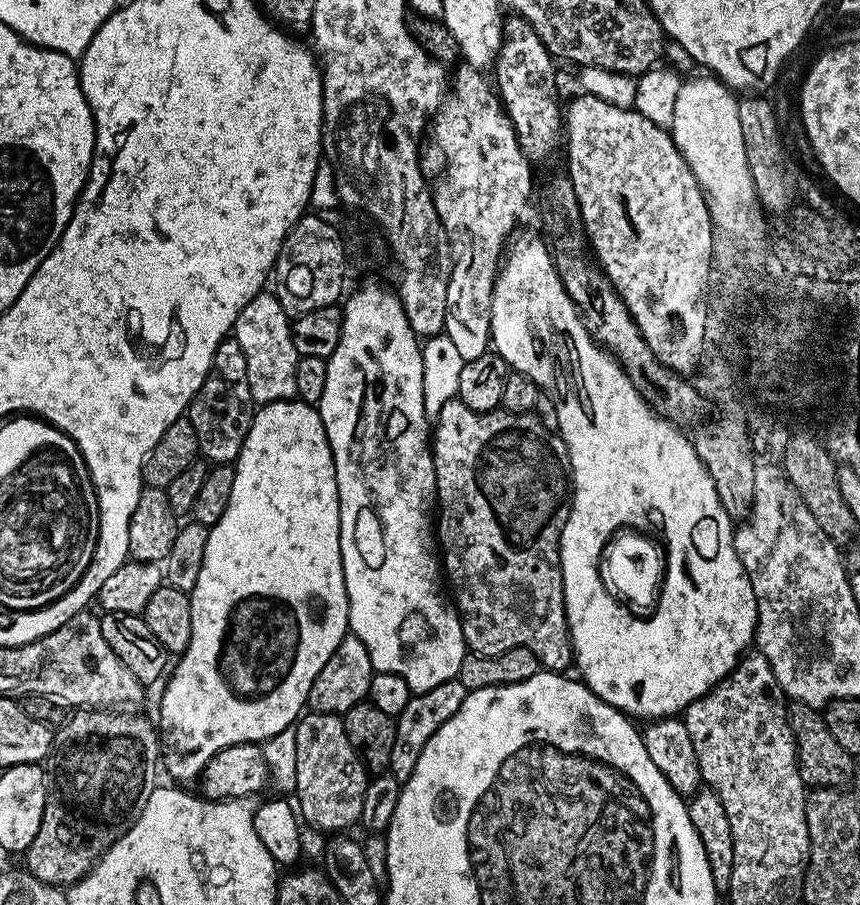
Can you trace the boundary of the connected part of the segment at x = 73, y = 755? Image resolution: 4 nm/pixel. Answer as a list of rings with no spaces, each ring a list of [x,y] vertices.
[[[88,708],[87,710],[76,710],[71,713],[72,717],[68,716],[67,719],[60,724],[59,727],[55,729],[54,735],[52,737],[52,750],[50,753],[50,761],[52,760],[52,765],[47,765],[46,772],[50,777],[48,780],[48,797],[46,798],[46,806],[42,810],[42,826],[38,826],[38,834],[34,834],[34,842],[30,842],[30,846],[28,847],[28,851],[26,853],[26,859],[28,859],[28,864],[26,864],[27,871],[32,873],[34,878],[38,878],[42,882],[46,882],[47,884],[54,884],[57,886],[71,886],[79,882],[79,880],[84,877],[88,873],[94,865],[96,865],[97,860],[103,856],[104,851],[108,849],[115,840],[118,839],[122,834],[126,834],[126,830],[130,830],[134,826],[134,822],[138,818],[138,814],[142,814],[142,810],[146,806],[146,802],[150,798],[150,794],[152,793],[152,789],[157,787],[158,780],[156,780],[156,764],[158,768],[158,761],[162,756],[162,740],[158,735],[156,736],[156,732],[152,729],[152,724],[147,720],[144,716],[135,716],[135,711],[132,710],[113,710],[112,708]]]

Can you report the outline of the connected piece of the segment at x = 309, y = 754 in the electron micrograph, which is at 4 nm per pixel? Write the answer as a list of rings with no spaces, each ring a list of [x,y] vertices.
[[[305,711],[297,719],[295,807],[303,823],[320,832],[340,834],[353,824],[359,825],[362,814],[362,794],[370,779],[360,756],[346,738],[344,721],[337,714]]]

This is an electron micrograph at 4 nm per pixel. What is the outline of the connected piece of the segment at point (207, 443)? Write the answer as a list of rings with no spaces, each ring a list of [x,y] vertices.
[[[226,338],[218,350],[214,350],[210,370],[188,404],[186,413],[190,426],[194,426],[194,434],[198,434],[200,456],[213,465],[236,461],[252,425],[253,411],[250,378],[246,374],[246,354],[235,338]]]

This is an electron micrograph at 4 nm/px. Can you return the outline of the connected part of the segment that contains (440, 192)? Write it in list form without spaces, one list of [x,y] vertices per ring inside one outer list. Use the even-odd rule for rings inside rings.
[[[465,62],[456,70],[456,77],[453,75],[450,80],[450,95],[431,117],[430,131],[422,144],[420,169],[429,181],[437,180],[440,183],[432,188],[432,201],[436,203],[444,235],[452,245],[452,273],[450,286],[446,286],[448,317],[444,319],[443,335],[448,336],[450,342],[454,342],[458,354],[462,354],[466,361],[482,358],[482,354],[489,351],[492,339],[490,314],[494,286],[506,245],[517,227],[516,219],[523,214],[524,207],[532,196],[533,165],[520,149],[516,132],[512,129],[512,119],[505,112],[493,81],[489,77],[487,80],[481,69],[472,68]]]

